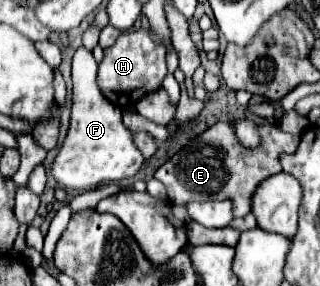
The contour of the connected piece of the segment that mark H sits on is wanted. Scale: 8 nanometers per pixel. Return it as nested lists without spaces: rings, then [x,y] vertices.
[[[139,29],[139,31],[127,31],[119,35],[117,43],[105,49],[97,79],[99,79],[99,89],[107,99],[111,99],[115,105],[125,105],[131,101],[131,95],[137,89],[141,89],[141,97],[145,93],[159,89],[165,75],[167,75],[165,47],[159,41],[155,41],[149,31]]]

